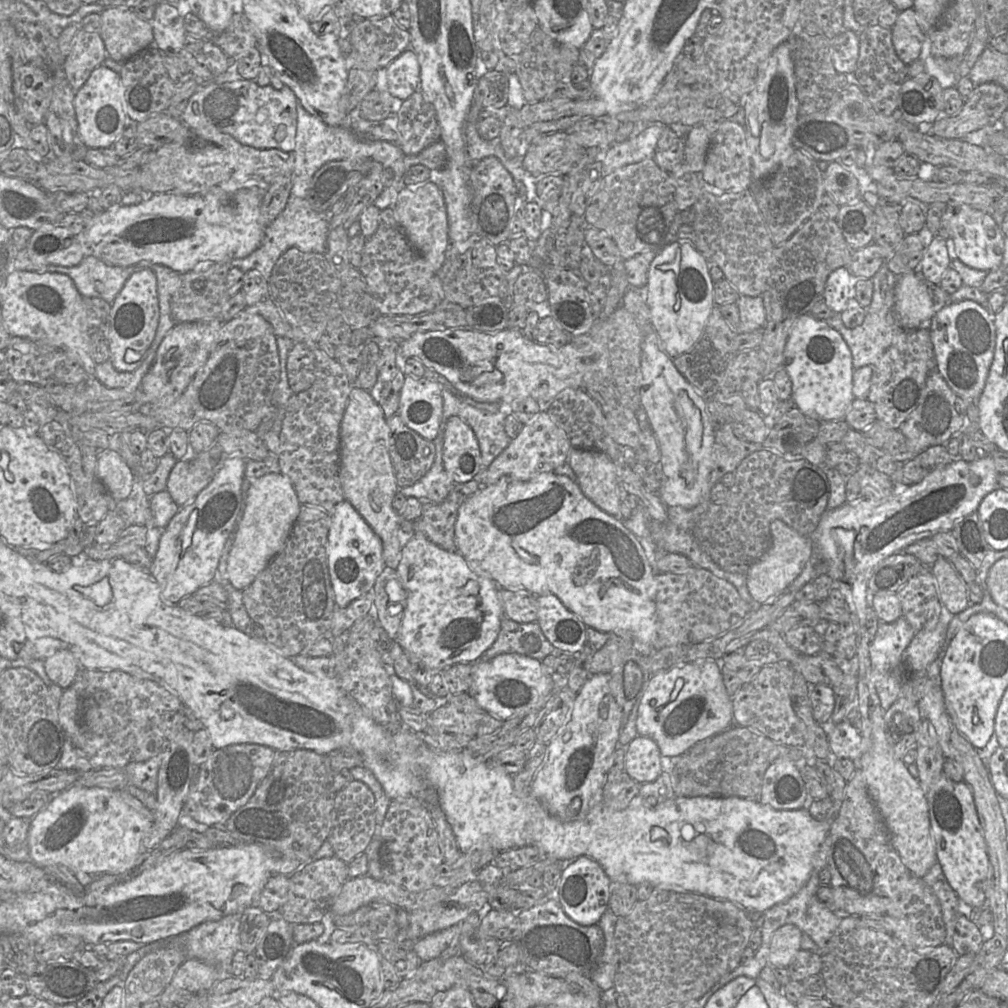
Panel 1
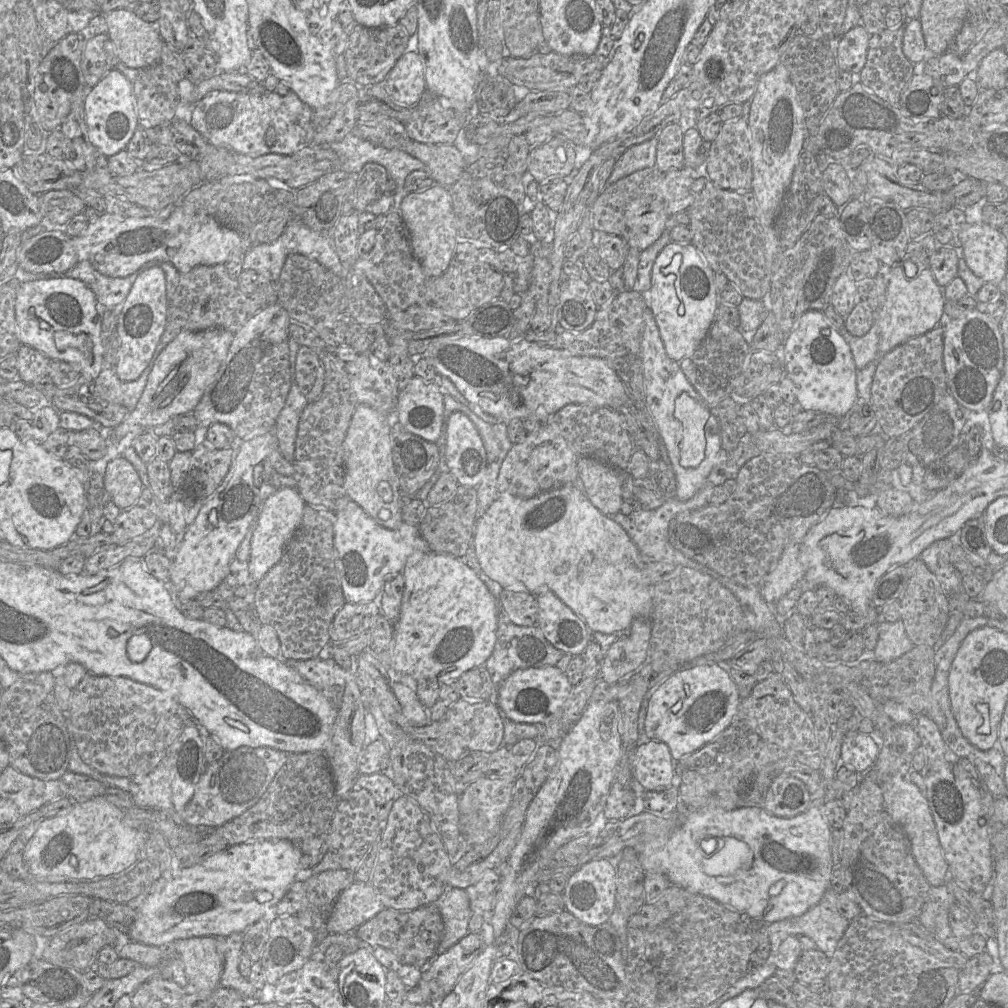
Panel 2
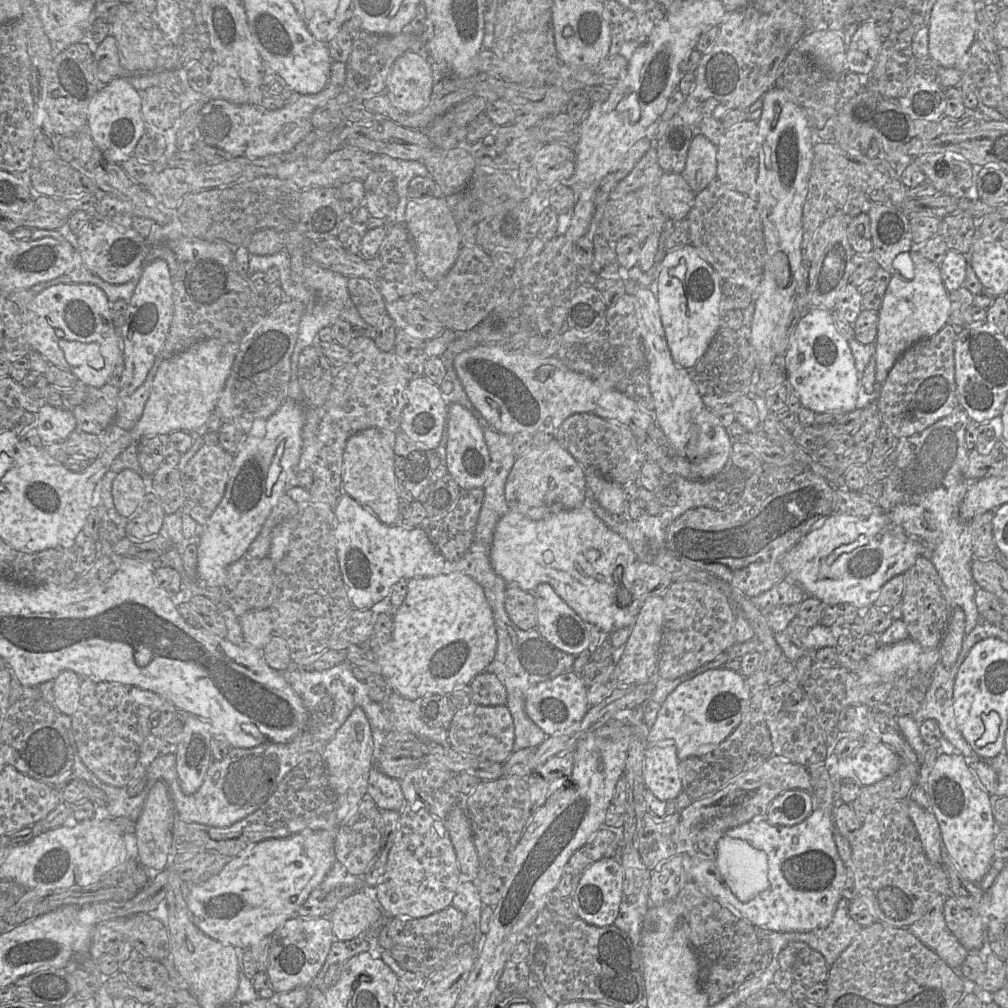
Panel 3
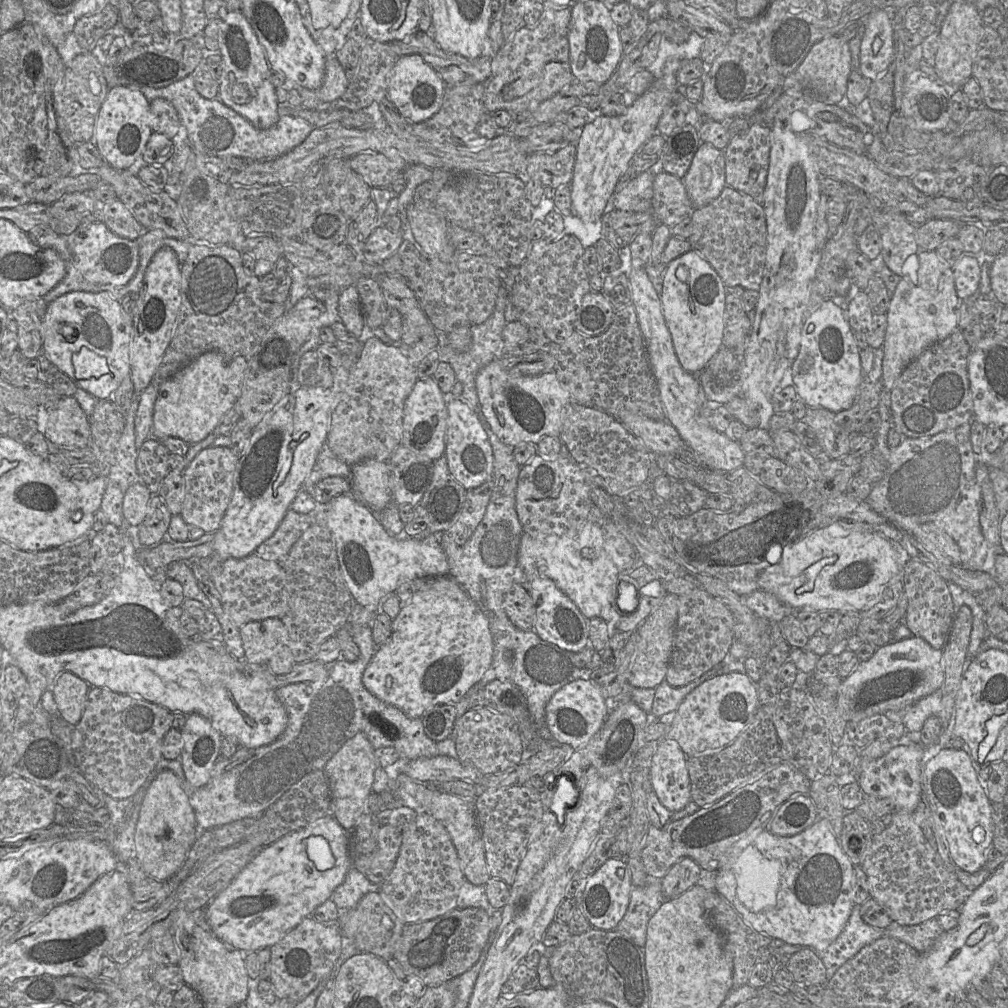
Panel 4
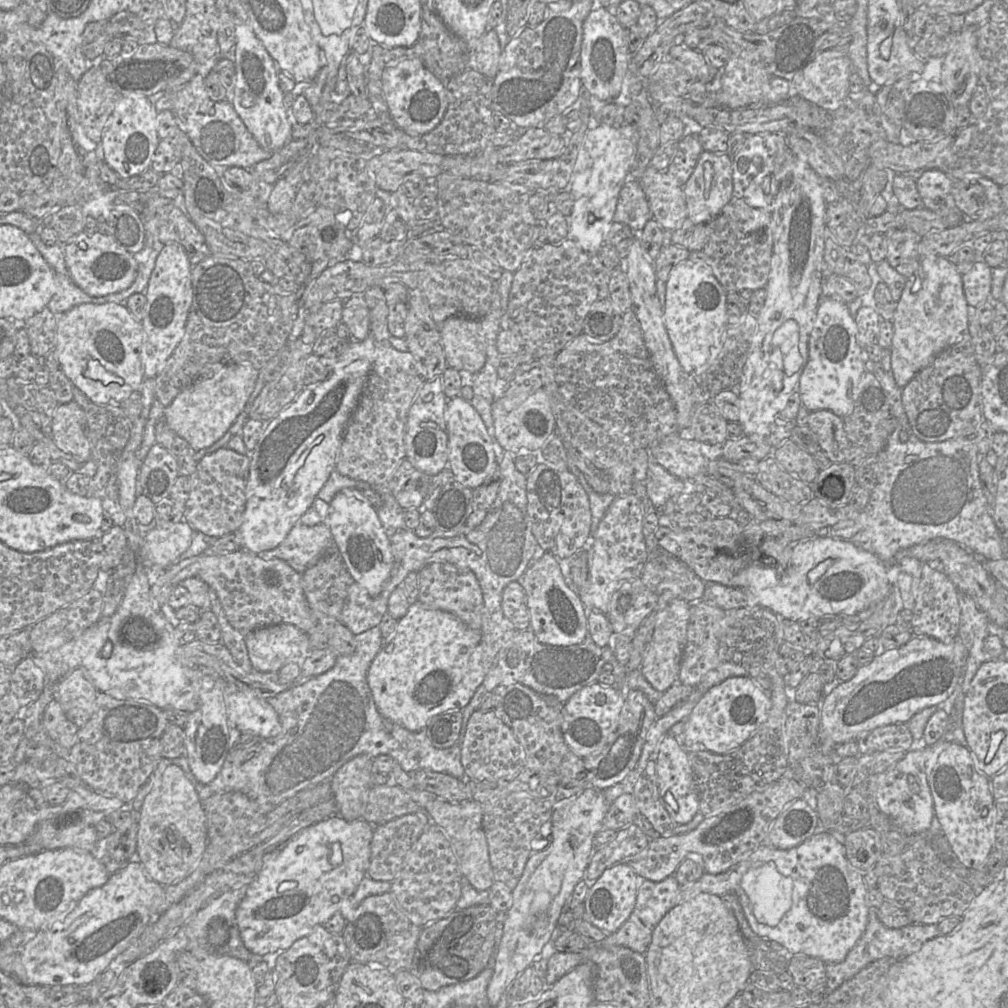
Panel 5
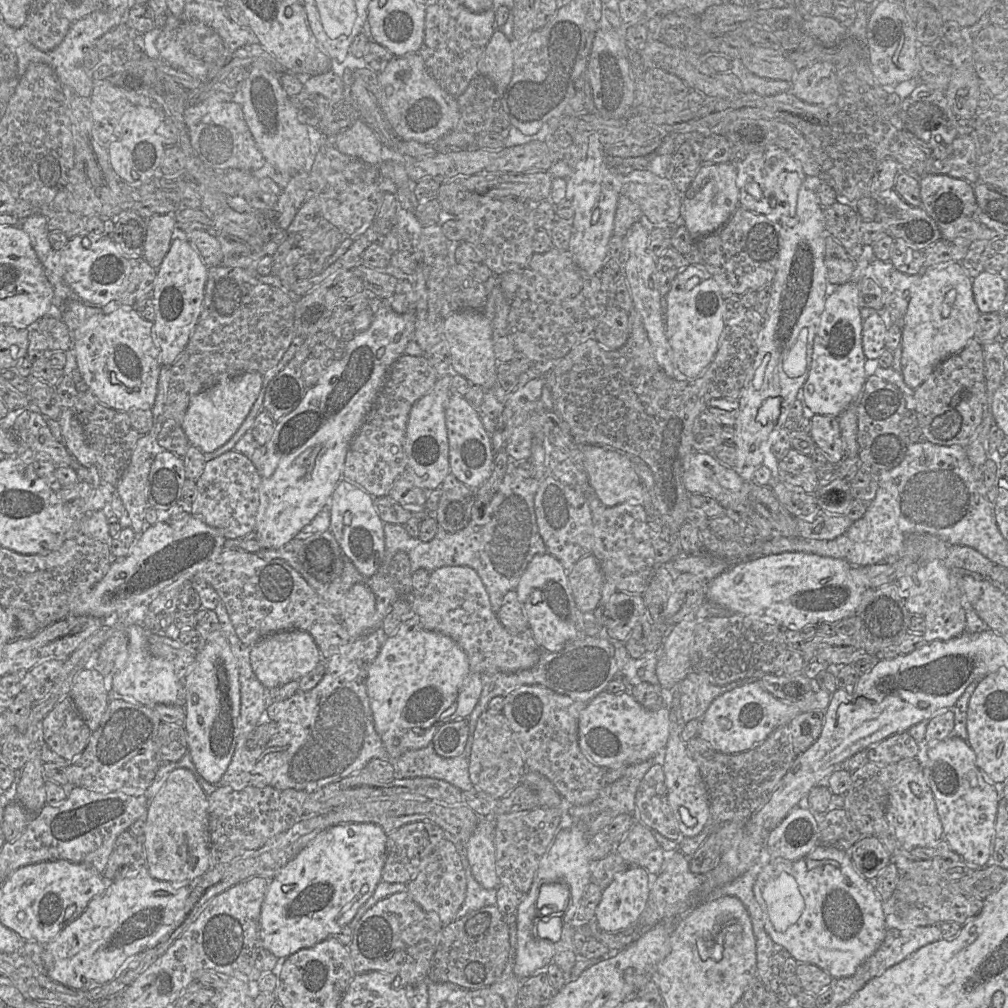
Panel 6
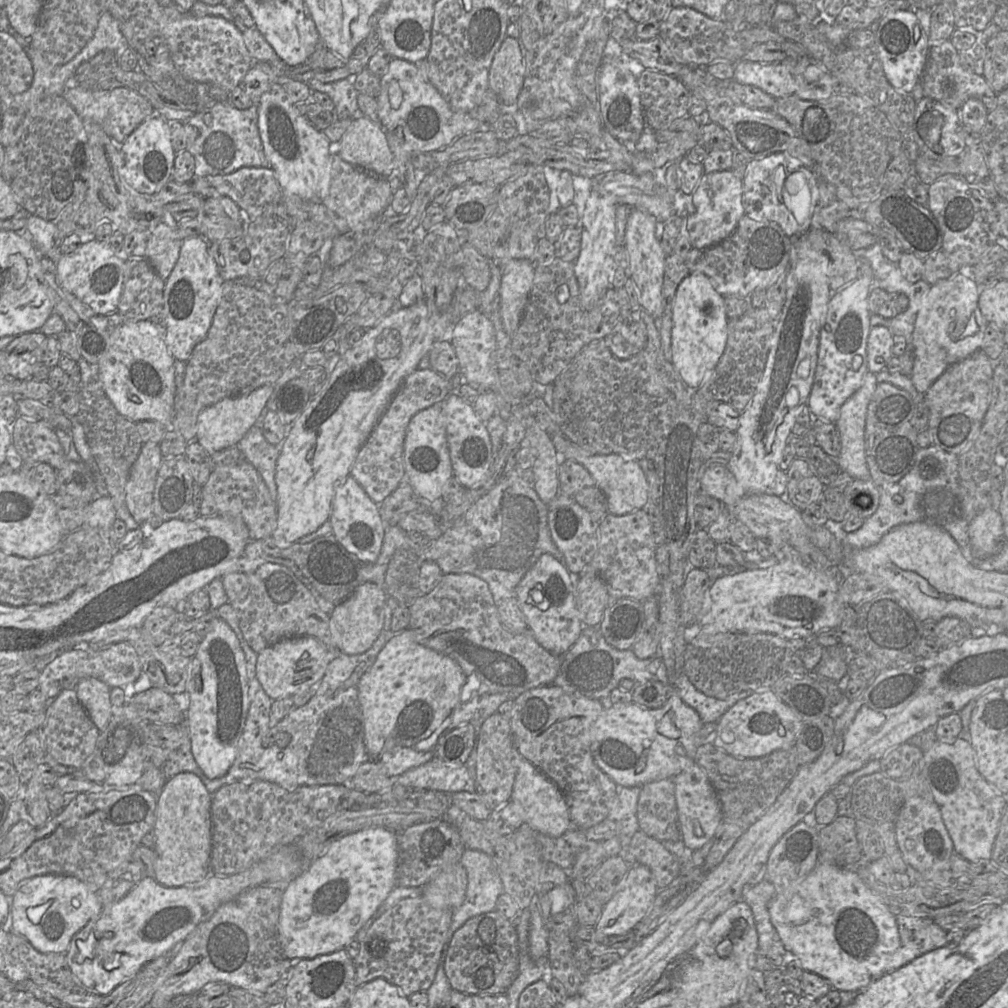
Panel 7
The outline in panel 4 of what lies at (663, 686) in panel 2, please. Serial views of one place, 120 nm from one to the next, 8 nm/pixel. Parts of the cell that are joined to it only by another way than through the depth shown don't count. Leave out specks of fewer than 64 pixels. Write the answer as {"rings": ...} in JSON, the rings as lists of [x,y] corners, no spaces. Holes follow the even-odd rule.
{"rings":[[[745,672],[717,674],[691,691],[674,712],[671,729],[661,739],[678,743],[689,757],[717,753],[730,744],[749,726],[759,705],[759,692]]]}

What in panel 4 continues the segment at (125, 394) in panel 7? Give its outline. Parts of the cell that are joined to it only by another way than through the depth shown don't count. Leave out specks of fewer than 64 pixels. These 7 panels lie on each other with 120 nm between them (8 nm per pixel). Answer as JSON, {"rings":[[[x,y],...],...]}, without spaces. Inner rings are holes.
{"rings":[[[68,292],[48,304],[42,322],[42,351],[53,366],[66,374],[78,388],[98,400],[111,400],[122,380],[130,375],[130,345],[133,324],[120,301],[107,292]]]}

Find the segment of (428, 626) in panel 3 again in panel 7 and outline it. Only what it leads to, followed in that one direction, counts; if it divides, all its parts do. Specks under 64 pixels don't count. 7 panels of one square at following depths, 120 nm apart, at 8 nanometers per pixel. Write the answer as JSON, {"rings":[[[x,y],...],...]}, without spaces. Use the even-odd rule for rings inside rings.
{"rings":[[[410,628],[396,633],[378,653],[358,684],[364,742],[370,760],[377,761],[388,776],[398,777],[436,756],[439,737],[469,723],[474,716],[481,696],[472,694],[467,701],[462,701],[461,690],[465,680],[466,676],[455,660],[420,644]]]}

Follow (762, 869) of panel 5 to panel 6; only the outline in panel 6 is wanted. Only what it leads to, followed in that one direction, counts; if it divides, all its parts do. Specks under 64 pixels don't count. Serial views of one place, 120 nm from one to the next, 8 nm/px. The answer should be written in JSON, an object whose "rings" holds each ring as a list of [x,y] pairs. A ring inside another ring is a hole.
{"rings":[[[782,872],[769,880],[763,888],[762,896],[767,906],[767,913],[773,929],[784,931],[789,929],[801,909],[804,900],[794,877],[787,872]]]}

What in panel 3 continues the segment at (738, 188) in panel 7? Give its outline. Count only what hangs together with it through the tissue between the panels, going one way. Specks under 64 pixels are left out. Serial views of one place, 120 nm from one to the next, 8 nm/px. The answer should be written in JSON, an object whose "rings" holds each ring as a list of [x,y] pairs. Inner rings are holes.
{"rings":[[[696,132],[691,140],[686,163],[681,173],[690,188],[698,193],[716,179],[717,146]]]}

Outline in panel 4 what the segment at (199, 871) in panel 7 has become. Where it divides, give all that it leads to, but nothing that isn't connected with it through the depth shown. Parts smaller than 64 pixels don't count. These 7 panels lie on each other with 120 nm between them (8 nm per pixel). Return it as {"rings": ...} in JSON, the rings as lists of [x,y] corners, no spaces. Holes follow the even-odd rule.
{"rings":[[[163,770],[152,780],[141,802],[134,834],[135,859],[147,875],[169,880],[184,864],[199,833],[194,810],[177,776]]]}

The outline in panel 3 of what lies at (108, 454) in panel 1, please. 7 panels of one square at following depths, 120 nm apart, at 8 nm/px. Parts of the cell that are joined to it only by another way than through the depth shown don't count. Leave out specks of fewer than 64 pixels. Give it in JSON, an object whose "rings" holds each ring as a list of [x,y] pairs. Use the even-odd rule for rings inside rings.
{"rings":[[[130,469],[120,471],[112,483],[116,510],[124,517],[133,515],[142,504],[148,485],[141,476]]]}

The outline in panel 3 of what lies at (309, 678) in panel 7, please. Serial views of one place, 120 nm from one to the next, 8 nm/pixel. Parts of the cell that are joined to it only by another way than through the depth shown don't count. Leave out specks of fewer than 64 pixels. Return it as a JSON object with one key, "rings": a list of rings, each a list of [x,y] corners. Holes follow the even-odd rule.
{"rings":[[[268,609],[250,610],[239,617],[245,644],[262,650],[274,634]]]}

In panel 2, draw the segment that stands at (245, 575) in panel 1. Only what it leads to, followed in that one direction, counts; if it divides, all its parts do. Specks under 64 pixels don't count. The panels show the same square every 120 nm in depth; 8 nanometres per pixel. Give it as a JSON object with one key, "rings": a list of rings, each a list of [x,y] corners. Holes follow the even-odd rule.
{"rings":[[[291,487],[276,489],[263,501],[253,530],[248,560],[249,573],[253,582],[258,583],[281,559],[288,542],[301,522],[305,504],[298,490]]]}

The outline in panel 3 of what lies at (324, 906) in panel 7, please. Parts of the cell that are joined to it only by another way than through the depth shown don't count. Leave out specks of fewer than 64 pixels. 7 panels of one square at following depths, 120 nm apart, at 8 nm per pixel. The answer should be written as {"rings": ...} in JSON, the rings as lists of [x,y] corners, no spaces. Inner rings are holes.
{"rings":[[[304,829],[286,838],[266,839],[251,845],[232,857],[220,872],[205,882],[186,884],[185,901],[194,924],[223,944],[249,950],[297,915],[300,906],[320,886],[337,861],[334,843],[335,831]]]}

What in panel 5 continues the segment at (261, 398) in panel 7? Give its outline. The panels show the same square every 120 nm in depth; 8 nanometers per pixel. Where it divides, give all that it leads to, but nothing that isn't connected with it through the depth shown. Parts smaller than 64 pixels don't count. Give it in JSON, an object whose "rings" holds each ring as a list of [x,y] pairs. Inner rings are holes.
{"rings":[[[250,363],[208,364],[198,379],[179,393],[165,409],[163,419],[187,441],[192,450],[209,448],[227,432],[242,413],[258,376],[259,370]]]}

